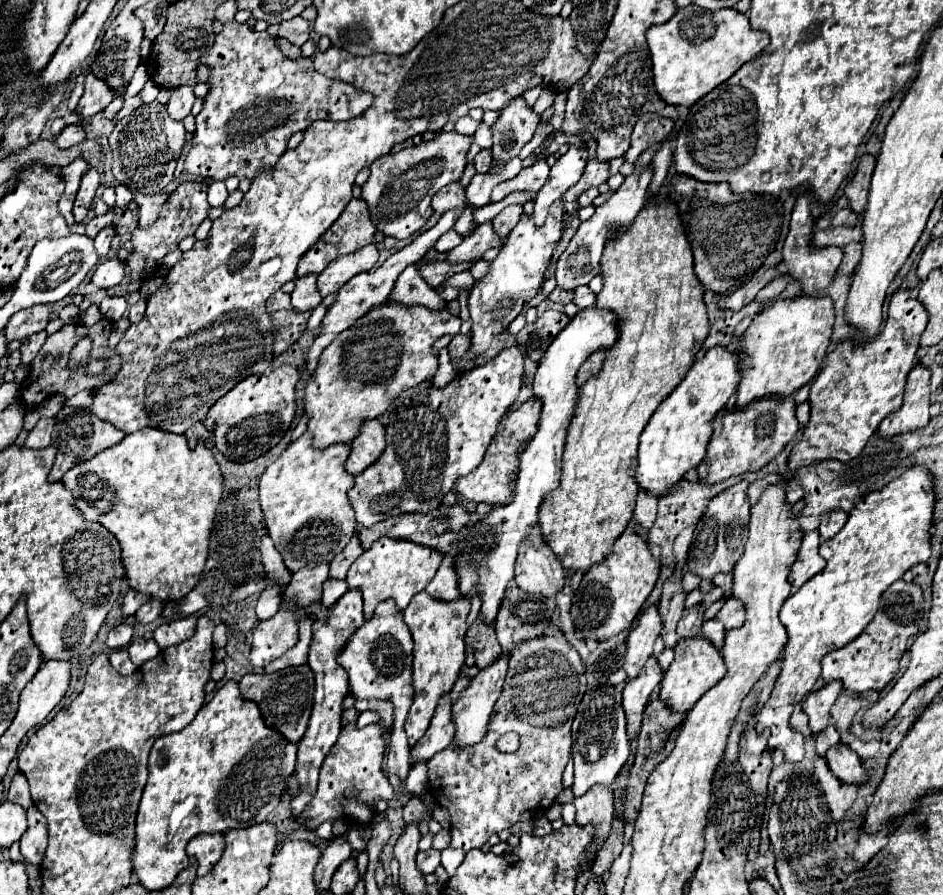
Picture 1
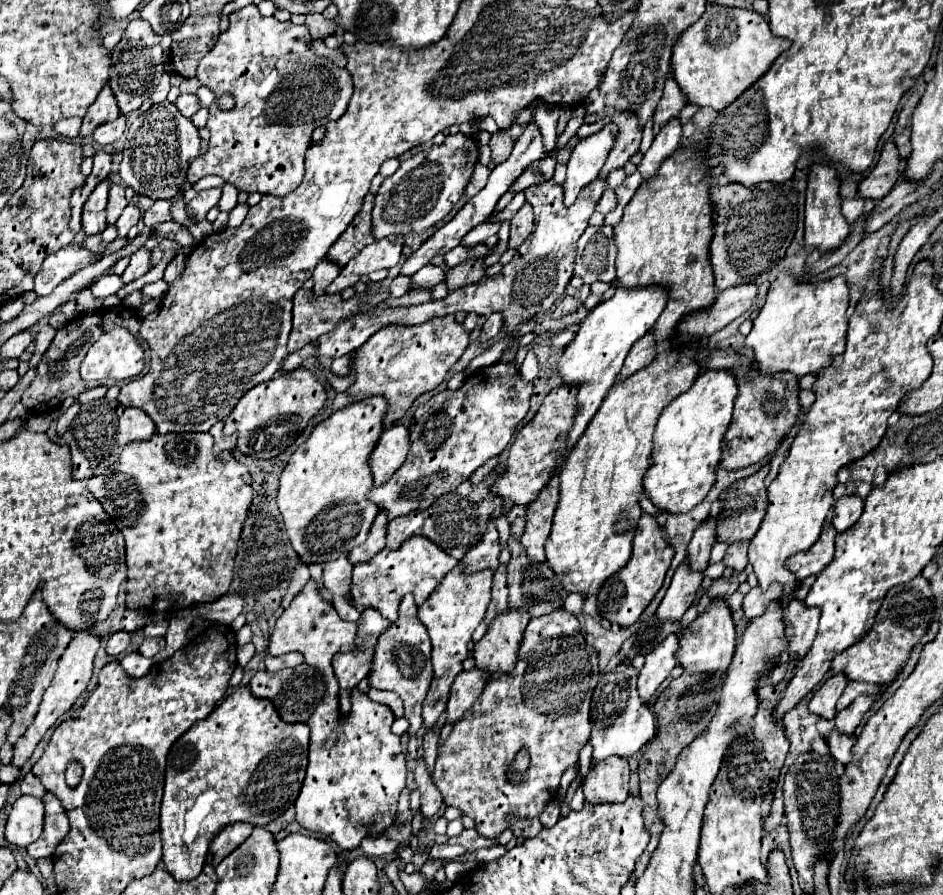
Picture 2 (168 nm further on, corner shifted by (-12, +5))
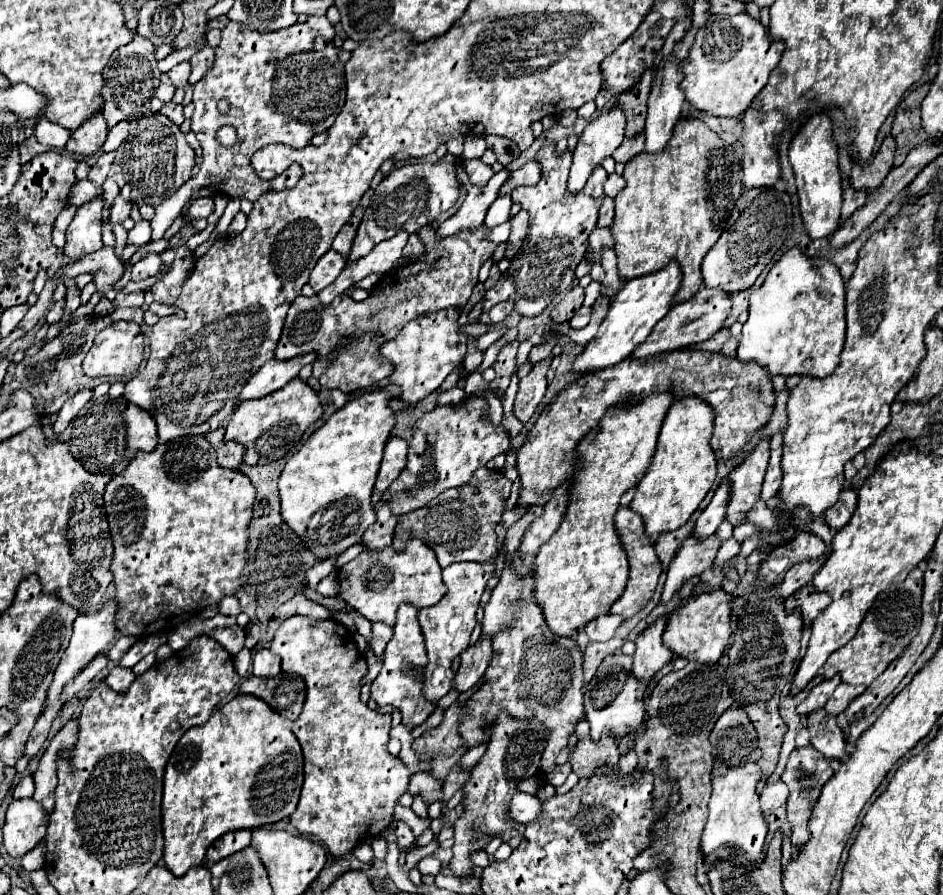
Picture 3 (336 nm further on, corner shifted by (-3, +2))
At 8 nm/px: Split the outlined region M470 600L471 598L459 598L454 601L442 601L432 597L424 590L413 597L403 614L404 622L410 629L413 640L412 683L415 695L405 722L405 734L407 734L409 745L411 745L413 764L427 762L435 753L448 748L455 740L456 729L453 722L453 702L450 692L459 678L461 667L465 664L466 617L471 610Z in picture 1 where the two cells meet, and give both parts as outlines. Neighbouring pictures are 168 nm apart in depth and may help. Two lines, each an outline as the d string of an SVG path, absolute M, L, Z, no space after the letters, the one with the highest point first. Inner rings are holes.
M426 590L416 594L403 614L413 640L412 683L415 695L405 722L405 734L409 745L419 743L428 730L439 699L452 691L465 664L466 617L470 613L471 598L442 601L429 595Z
M450 693L439 699L439 706L423 738L411 746L413 764L427 762L428 759L448 748L455 740L455 724L453 722L453 702Z

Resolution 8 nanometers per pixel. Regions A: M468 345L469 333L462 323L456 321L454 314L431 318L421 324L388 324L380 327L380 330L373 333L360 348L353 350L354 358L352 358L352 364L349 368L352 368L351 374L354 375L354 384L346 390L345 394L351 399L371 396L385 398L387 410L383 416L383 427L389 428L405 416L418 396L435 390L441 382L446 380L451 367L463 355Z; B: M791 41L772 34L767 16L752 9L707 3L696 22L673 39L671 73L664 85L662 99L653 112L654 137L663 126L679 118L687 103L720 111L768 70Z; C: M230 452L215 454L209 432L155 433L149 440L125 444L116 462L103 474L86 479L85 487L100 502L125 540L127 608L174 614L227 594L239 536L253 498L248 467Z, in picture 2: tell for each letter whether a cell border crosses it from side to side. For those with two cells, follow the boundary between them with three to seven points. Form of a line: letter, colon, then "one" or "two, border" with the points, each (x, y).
A: one
B: two, border (671, 72), (676, 85), (687, 102)
C: one

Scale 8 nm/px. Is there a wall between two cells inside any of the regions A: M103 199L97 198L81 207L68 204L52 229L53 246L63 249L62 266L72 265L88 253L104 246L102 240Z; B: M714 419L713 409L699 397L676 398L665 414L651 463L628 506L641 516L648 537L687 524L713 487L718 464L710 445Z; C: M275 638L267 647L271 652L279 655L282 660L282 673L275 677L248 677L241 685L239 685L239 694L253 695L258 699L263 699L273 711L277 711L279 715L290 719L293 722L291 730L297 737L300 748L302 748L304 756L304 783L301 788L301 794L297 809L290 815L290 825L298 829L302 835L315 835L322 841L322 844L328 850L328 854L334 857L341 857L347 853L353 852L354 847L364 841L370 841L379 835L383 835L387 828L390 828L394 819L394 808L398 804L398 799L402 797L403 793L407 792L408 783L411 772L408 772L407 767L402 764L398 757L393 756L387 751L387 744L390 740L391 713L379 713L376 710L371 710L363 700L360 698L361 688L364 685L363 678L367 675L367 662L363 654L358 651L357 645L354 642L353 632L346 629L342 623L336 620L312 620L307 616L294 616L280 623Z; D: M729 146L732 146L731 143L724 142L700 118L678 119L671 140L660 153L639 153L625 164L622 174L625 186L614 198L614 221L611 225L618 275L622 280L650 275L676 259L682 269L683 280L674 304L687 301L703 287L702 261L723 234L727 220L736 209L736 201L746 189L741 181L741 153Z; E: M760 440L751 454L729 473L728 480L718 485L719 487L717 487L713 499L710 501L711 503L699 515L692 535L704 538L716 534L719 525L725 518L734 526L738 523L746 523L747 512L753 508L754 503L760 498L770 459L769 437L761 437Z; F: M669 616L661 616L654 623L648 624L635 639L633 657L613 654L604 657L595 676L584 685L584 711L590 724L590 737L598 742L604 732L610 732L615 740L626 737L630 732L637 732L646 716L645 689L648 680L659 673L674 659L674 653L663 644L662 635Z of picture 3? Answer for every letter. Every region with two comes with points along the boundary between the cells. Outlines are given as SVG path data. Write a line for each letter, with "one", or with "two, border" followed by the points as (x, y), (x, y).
A: two, border (76, 208), (75, 214), (65, 231), (63, 248)
B: one
C: two, border (282, 672), (296, 673), (303, 680), (305, 687), (304, 703), (299, 716), (293, 722)
D: one
E: two, border (728, 479), (730, 498), (726, 505), (726, 517)
F: two, border (632, 657), (631, 671), (633, 675), (638, 679), (646, 681)

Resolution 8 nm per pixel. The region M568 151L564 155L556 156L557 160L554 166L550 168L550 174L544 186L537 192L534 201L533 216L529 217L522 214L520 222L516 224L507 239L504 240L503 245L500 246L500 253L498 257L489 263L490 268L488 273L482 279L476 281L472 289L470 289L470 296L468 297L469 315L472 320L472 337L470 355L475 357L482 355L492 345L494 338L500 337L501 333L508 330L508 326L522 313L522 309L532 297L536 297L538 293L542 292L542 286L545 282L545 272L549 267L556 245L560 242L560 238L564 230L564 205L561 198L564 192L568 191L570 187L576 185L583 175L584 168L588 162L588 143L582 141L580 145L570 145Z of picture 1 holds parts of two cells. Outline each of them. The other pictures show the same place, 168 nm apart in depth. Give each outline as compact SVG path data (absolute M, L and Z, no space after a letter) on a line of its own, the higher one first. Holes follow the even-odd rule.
M582 141L580 145L570 145L569 148L564 155L556 156L546 183L537 192L532 216L536 226L545 223L550 206L561 200L564 192L576 185L583 175L588 162L588 143Z
M556 200L550 206L547 219L541 226L536 226L531 216L522 214L516 228L513 228L500 246L498 257L489 263L488 273L469 290L467 307L472 320L472 357L482 355L492 345L494 338L500 337L503 331L508 330L508 326L522 313L526 303L542 292L545 272L563 234L564 214L562 200Z

